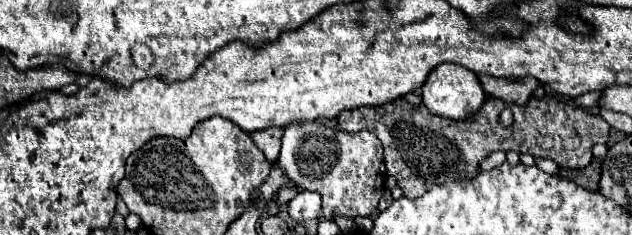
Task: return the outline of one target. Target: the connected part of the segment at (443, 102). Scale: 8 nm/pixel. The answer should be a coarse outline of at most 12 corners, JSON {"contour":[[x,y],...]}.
{"contour":[[440,64],[422,86],[432,114],[464,120],[486,92],[476,72]]}

